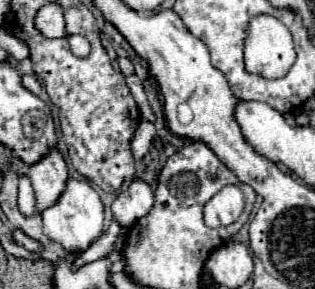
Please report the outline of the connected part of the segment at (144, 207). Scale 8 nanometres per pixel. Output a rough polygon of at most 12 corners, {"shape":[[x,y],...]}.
{"shape":[[135,177],[113,201],[121,227],[131,227],[153,207],[153,189]]}

